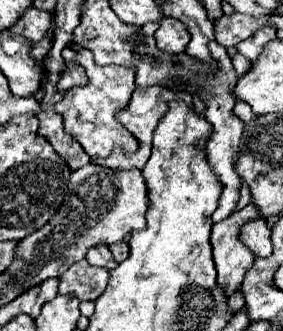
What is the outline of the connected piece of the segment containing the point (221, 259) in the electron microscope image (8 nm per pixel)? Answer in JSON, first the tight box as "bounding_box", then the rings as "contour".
{"bounding_box":[212,203,260,297],"contour":[[[250,203],[242,211],[232,213],[232,217],[226,217],[224,221],[212,225],[212,253],[218,271],[216,277],[220,285],[224,285],[224,293],[228,293],[228,297],[240,287],[244,273],[254,263],[254,255],[240,245],[238,231],[244,221],[256,217],[260,217],[260,213]]]}

